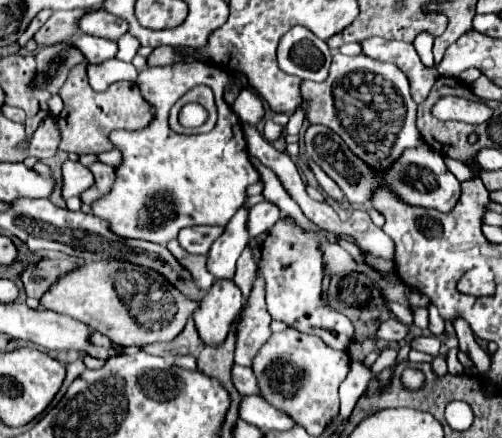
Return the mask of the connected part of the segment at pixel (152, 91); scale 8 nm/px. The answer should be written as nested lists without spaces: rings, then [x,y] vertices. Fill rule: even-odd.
[[[157,66],[139,72],[137,86],[141,96],[155,108],[153,122],[141,130],[113,130],[109,142],[121,152],[123,160],[115,168],[111,190],[91,204],[91,212],[109,222],[119,238],[139,238],[167,246],[177,232],[195,224],[225,226],[245,202],[245,188],[259,180],[247,152],[241,120],[223,100],[229,74],[215,66]],[[205,84],[215,94],[218,120],[209,134],[183,136],[167,126],[169,108],[193,86]]]

